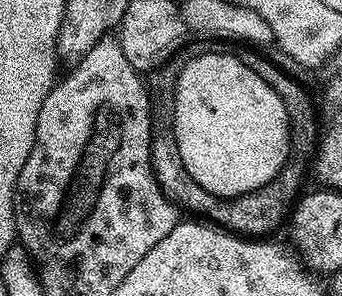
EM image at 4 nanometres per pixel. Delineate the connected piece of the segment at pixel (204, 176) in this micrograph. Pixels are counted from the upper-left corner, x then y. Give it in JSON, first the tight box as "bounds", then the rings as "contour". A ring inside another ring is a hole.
{"bounds":[175,52,291,198],"contour":[[[235,52],[199,54],[184,61],[175,89],[175,135],[185,172],[189,172],[205,192],[219,198],[236,198],[269,184],[269,180],[281,172],[291,147],[289,116],[285,104],[281,104],[281,96],[277,96],[277,92],[273,92],[273,88],[269,88],[269,84]]]}

